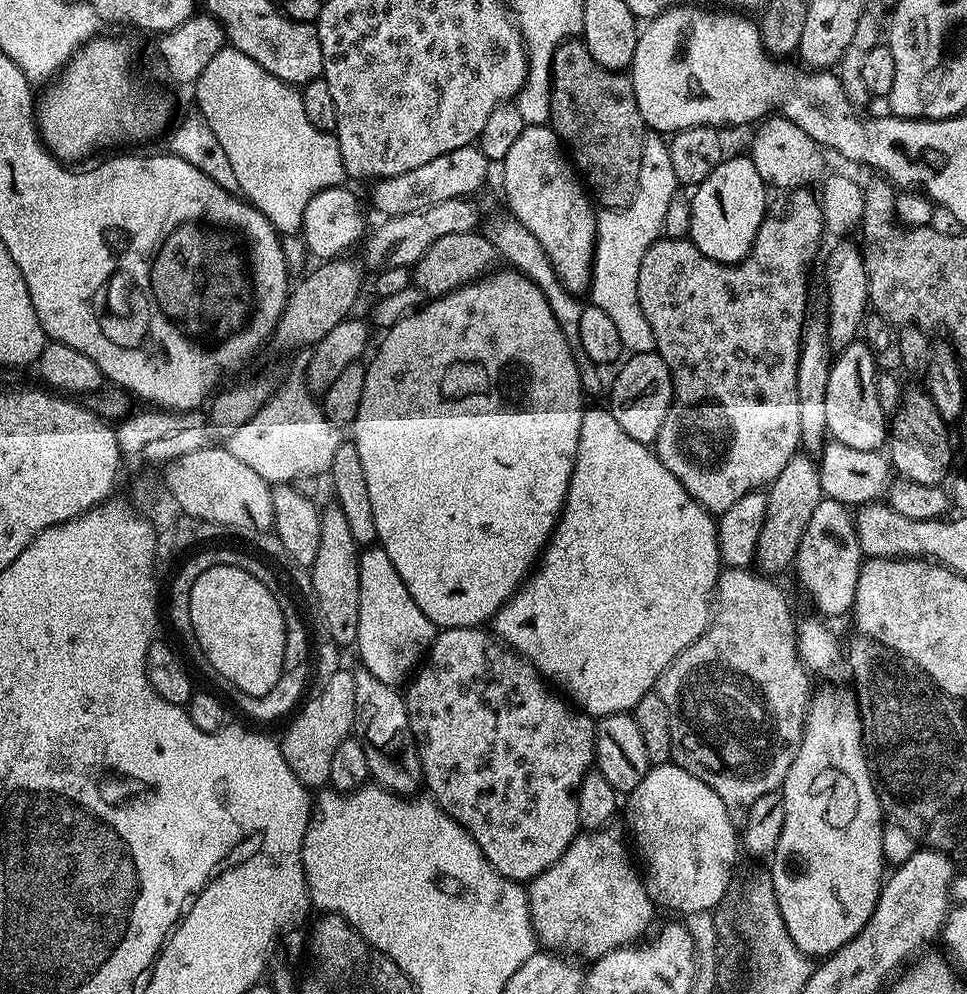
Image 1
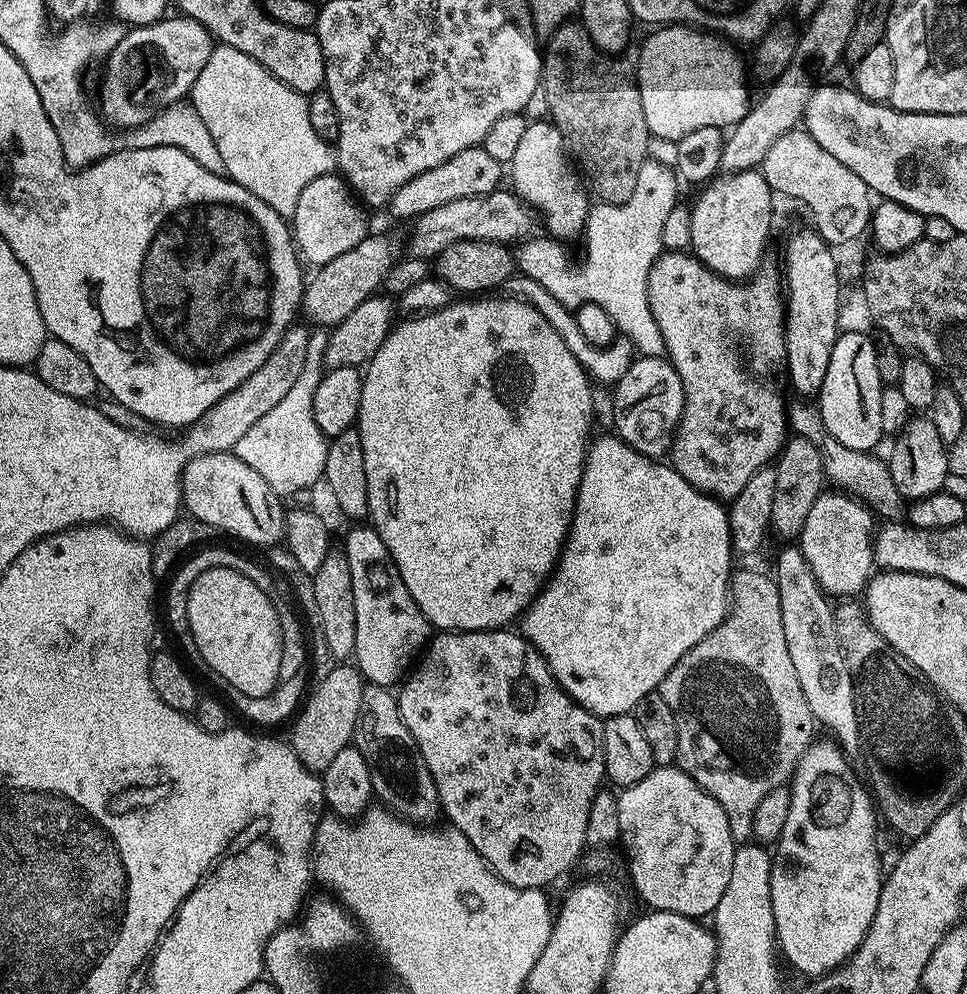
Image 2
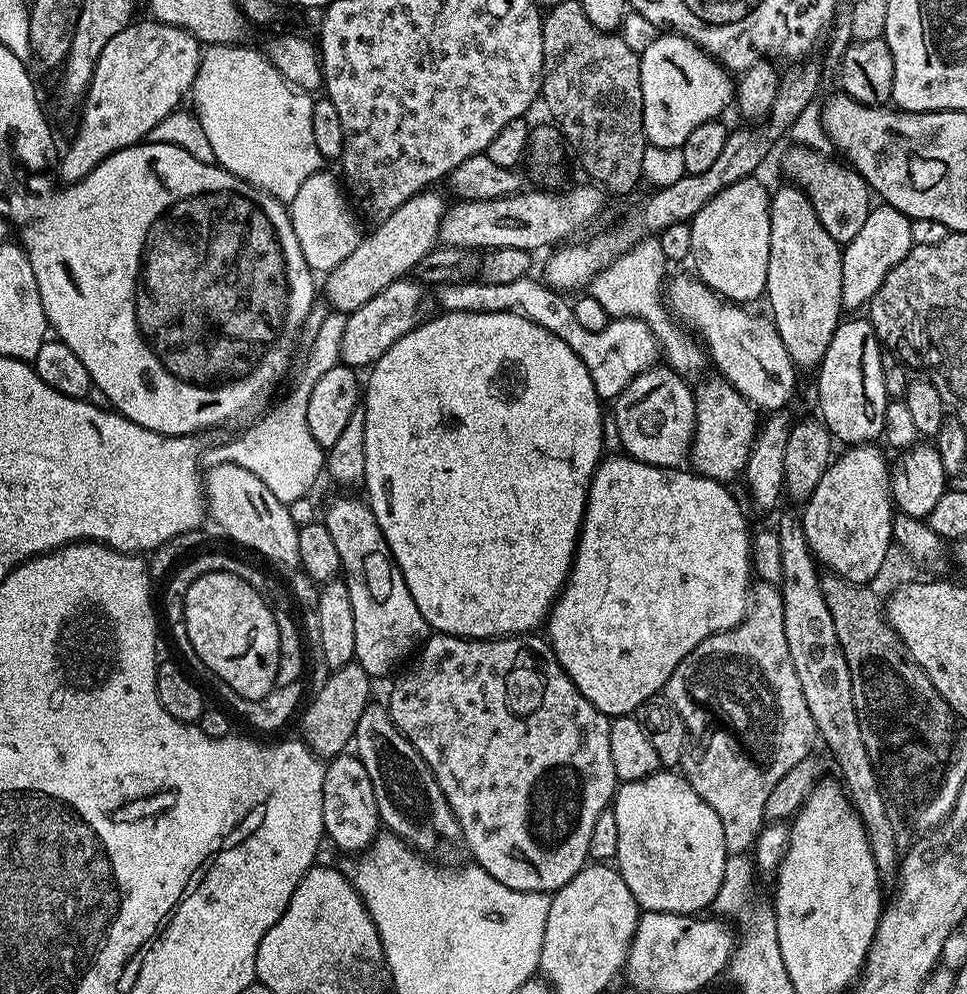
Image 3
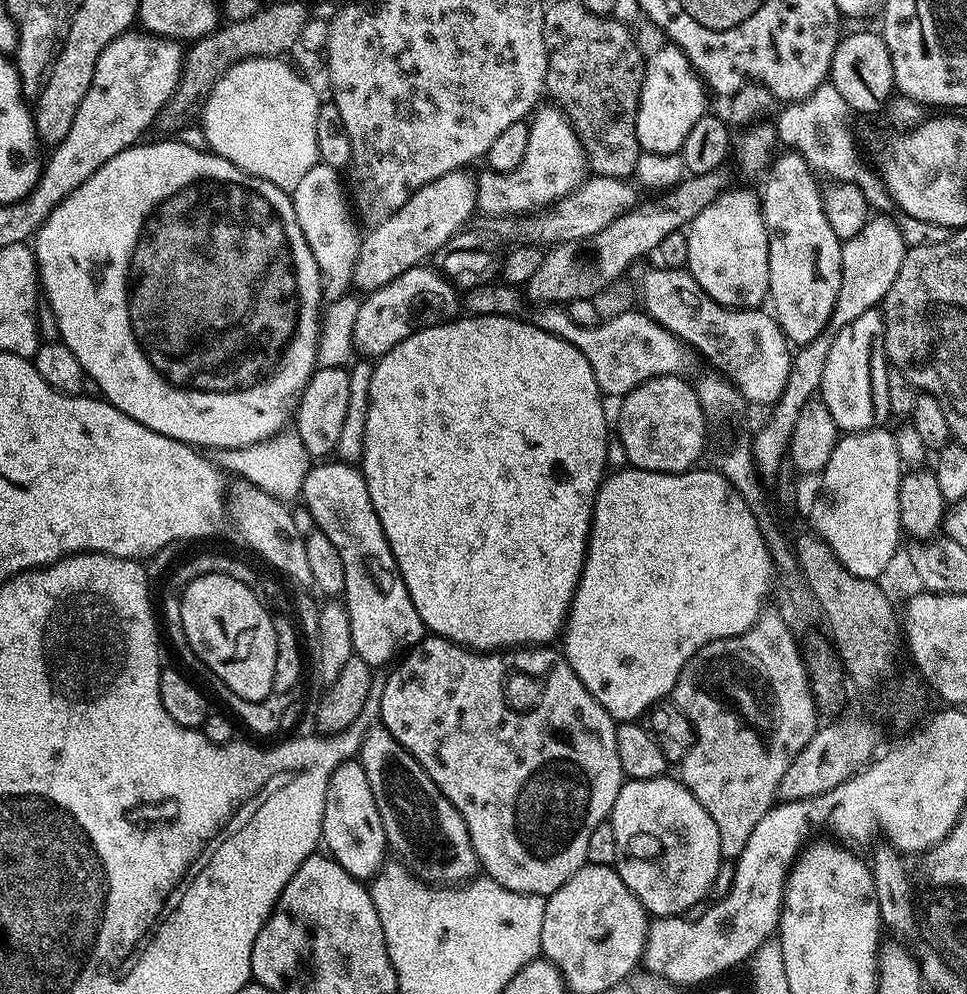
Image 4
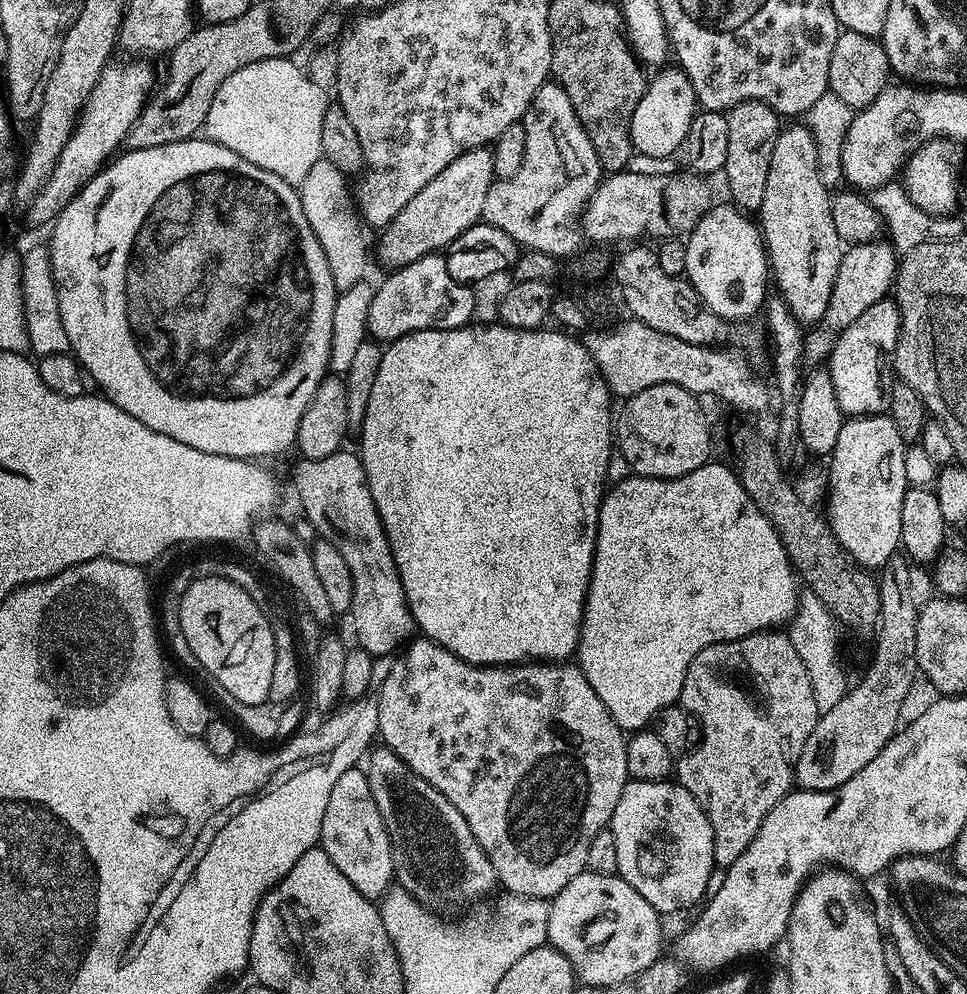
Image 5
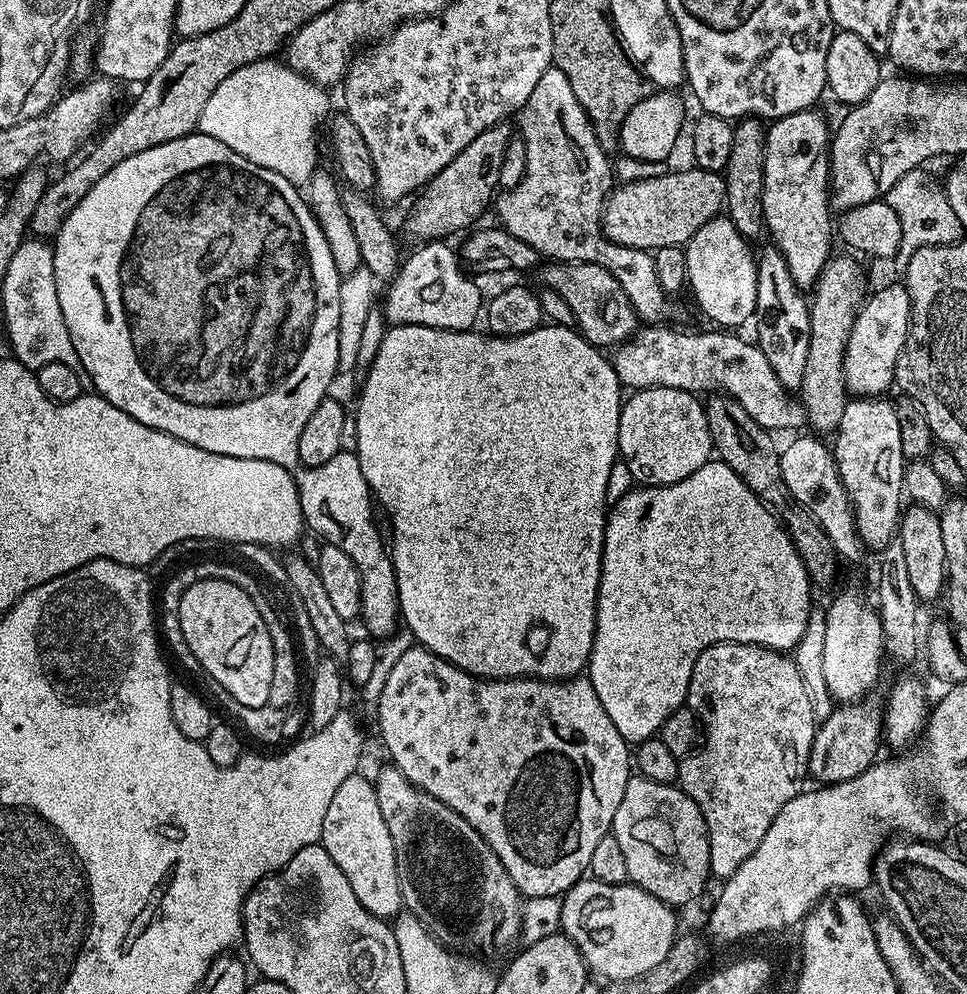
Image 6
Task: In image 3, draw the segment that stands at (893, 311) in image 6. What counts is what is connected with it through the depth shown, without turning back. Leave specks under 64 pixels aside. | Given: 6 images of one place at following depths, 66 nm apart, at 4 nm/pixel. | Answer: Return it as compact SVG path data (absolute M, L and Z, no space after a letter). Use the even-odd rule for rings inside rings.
M867 318L861 320L845 319L836 328L834 338L818 366L820 381L816 384L816 392L820 395L820 412L823 424L841 445L855 446L858 444L871 444L879 441L884 434L884 419L889 396L886 392L882 378L882 358L880 353L882 345L872 329L872 321Z

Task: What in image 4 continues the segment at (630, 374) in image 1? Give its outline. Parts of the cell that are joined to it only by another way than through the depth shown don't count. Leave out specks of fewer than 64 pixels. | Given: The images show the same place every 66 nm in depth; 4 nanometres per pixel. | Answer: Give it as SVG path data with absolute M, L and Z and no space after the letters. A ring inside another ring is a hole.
M681 375L659 376L647 380L621 399L618 432L627 463L633 469L678 473L697 465L704 450L708 425L695 387L684 379Z

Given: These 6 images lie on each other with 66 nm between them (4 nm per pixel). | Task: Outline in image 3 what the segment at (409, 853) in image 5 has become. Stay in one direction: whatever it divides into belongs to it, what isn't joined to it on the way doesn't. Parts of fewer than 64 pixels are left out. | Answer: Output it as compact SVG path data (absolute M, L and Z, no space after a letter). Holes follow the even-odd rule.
M369 702L358 718L354 755L366 766L374 785L380 823L391 835L406 841L433 862L452 862L462 852L460 827L422 754L400 733L383 703Z

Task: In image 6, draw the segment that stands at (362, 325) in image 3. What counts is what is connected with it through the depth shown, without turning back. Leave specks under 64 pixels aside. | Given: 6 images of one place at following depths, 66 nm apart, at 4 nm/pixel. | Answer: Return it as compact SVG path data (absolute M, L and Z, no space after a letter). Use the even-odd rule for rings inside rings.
M443 239L424 242L419 245L417 252L403 257L400 271L392 277L387 285L388 297L383 297L382 307L384 317L389 325L417 324L441 328L447 332L467 332L477 327L476 319L482 316L482 300L480 304L480 288L467 276L469 273L462 267L462 261L455 247L451 248Z

